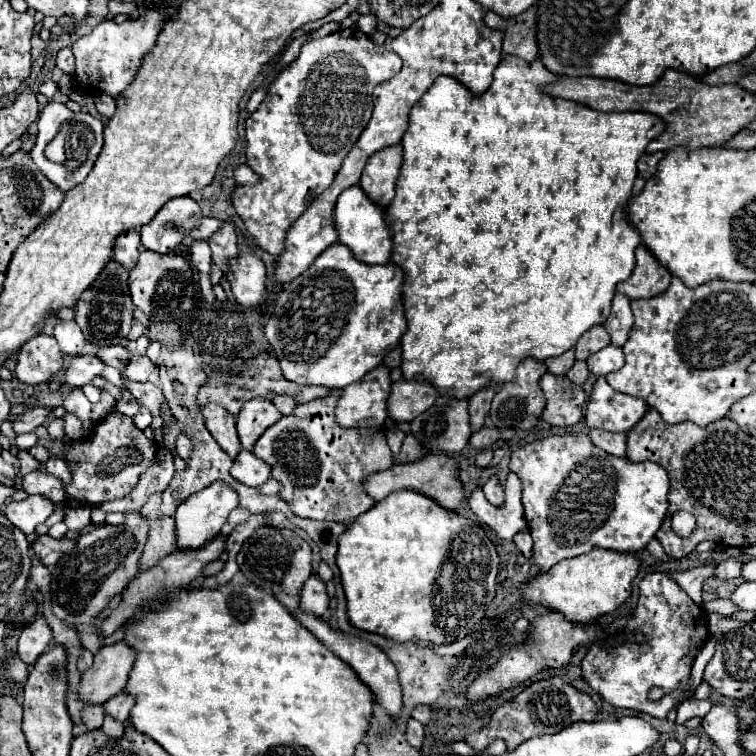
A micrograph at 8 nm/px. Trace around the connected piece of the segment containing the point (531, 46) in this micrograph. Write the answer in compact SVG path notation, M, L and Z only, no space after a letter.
M534 5L530 11L526 11L526 13L520 15L520 17L508 17L508 19L504 19L502 15L498 15L498 13L494 13L494 11L488 11L488 13L484 15L484 21L486 21L488 27L498 29L498 31L504 29L504 49L502 49L502 53L504 53L504 55L506 55L506 53L518 55L518 57L522 57L522 59L526 59L526 61L534 61L534 59L538 57L538 49L536 49L538 21L536 21L536 19L538 19L538 5Z

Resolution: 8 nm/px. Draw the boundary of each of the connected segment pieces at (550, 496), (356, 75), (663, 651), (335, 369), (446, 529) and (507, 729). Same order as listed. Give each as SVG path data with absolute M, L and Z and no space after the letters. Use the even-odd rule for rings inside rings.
M552 435L532 441L512 453L510 471L522 481L522 505L534 539L534 563L548 571L562 559L570 559L592 549L612 549L618 553L636 553L644 549L658 533L668 511L668 473L652 461L632 463L626 457L608 455L594 447L588 435Z
M348 27L304 43L298 59L274 79L268 97L246 119L246 161L262 177L262 181L258 185L238 185L232 197L238 215L262 249L272 255L284 253L284 237L288 227L292 227L292 223L308 209L314 197L330 187L342 167L342 161L366 129L372 115L372 97L364 95L372 95L374 87L392 79L400 67L402 59L388 45L376 45L360 29Z
M646 575L640 581L640 597L634 615L622 629L624 637L640 633L644 635L644 641L624 641L618 645L594 643L582 659L582 679L592 687L594 693L598 693L604 701L608 701L614 707L634 709L658 719L666 719L678 701L692 699L694 691L688 689L692 679L692 661L702 649L702 645L698 645L694 649L696 653L690 657L690 649L694 643L692 633L696 633L702 627L702 643L706 641L708 633L704 629L704 613L706 611L700 605L696 605L668 575ZM654 687L660 687L664 691L664 697L660 701L652 701L648 697Z
M334 243L308 267L306 273L296 277L288 289L276 299L274 311L266 321L266 339L274 349L286 379L302 385L324 385L342 389L360 381L370 369L378 367L388 351L392 351L406 329L406 315L402 307L404 273L394 263L372 265L356 263L352 251L344 243Z
M394 491L340 535L336 563L346 591L348 619L354 627L398 641L452 643L464 639L484 619L494 597L500 557L484 525L438 507L428 495Z
M550 677L550 679L534 681L520 695L502 703L492 713L490 723L486 727L466 735L464 741L474 751L484 751L492 741L502 739L502 741L506 741L508 751L512 751L526 739L548 735L548 733L558 733L560 729L564 729L576 721L596 721L596 715L598 715L598 707L590 695L578 691L576 687L566 683L562 677Z

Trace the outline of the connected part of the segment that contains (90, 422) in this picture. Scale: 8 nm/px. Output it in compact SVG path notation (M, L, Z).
M74 389L68 395L64 395L64 409L68 409L70 413L78 415L84 421L82 427L82 439L88 439L90 429L96 425L96 421L90 417L92 415L92 403L84 397L82 389Z

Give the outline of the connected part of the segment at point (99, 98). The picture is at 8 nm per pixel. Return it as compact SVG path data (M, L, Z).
M96 95L94 103L96 103L98 113L102 113L102 115L106 115L106 117L112 117L114 111L116 111L116 101L114 101L110 95Z

